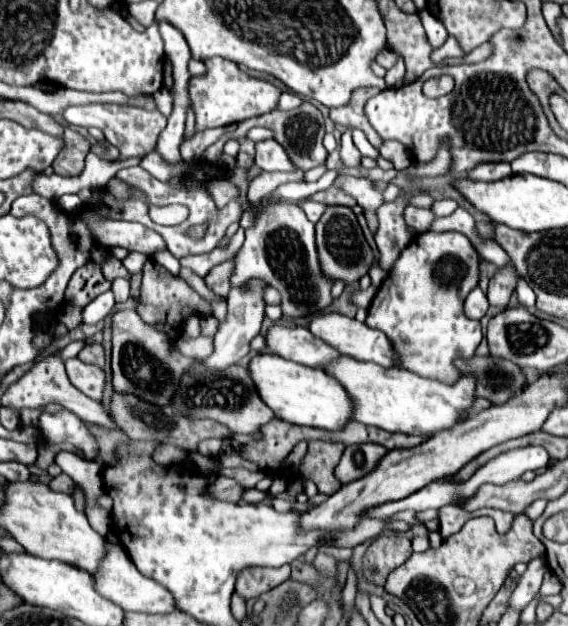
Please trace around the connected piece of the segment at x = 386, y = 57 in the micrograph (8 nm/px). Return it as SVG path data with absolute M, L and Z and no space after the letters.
M385 48L381 53L376 57L377 63L384 67L386 70L392 68L397 61L398 56L396 53L391 51L389 48Z

